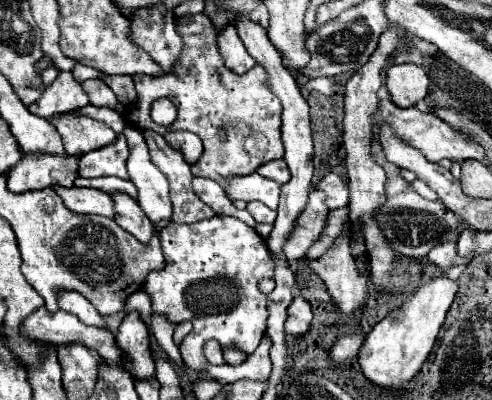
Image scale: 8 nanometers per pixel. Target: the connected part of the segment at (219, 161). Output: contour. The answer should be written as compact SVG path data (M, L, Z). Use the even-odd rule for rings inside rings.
M184 16L184 20L176 20L176 30L184 36L184 52L176 64L176 72L164 74L160 80L152 80L150 76L132 78L138 98L124 112L124 120L128 126L132 124L138 130L152 130L158 134L166 134L168 130L194 132L204 144L204 154L192 166L192 174L216 180L222 188L228 188L230 178L252 174L260 164L282 158L282 106L278 96L270 90L266 70L260 68L260 64L242 76L228 72L216 46L218 32L208 16ZM158 98L170 98L176 104L178 118L172 126L152 122L150 106Z

